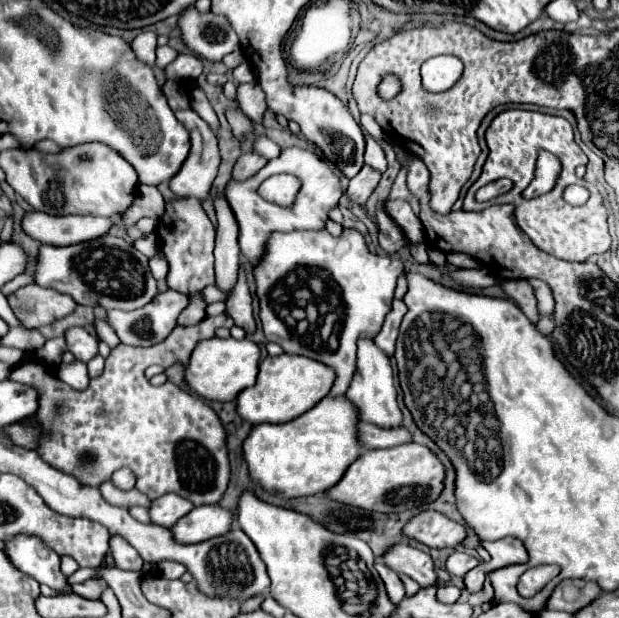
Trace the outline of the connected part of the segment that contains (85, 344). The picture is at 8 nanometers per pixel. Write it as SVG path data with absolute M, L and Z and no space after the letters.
M73 327L65 333L65 339L67 339L67 347L69 351L75 355L75 359L87 363L91 361L99 351L97 351L97 337L89 335L85 329L81 327Z

